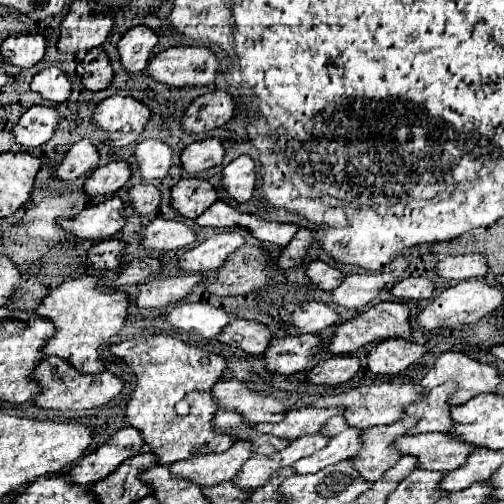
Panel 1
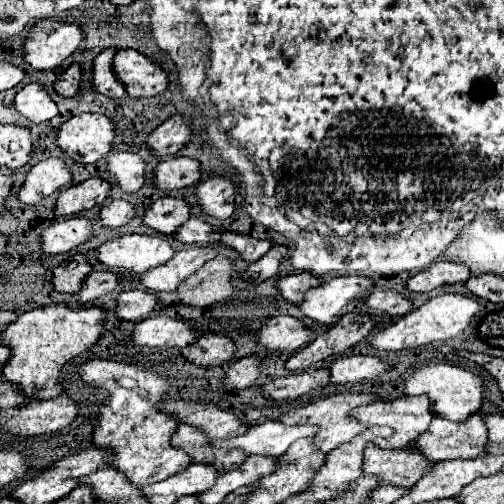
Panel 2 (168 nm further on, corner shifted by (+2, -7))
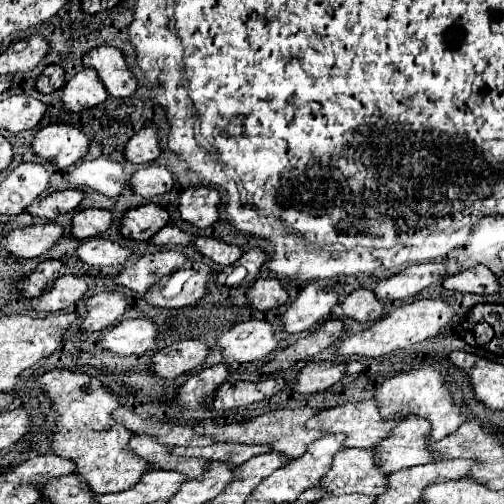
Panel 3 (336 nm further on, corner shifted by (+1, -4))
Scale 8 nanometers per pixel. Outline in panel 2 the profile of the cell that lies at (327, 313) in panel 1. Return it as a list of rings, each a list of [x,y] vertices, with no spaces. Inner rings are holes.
[[[272,317],[268,323],[260,327],[258,343],[268,351],[286,351],[294,353],[302,345],[310,343],[314,339],[314,333],[302,325],[296,317]]]

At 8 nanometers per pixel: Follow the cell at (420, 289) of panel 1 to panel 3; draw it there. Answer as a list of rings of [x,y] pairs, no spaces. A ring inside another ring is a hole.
[[[369,288],[353,290],[343,302],[343,314],[347,318],[355,318],[361,322],[381,318],[381,310],[383,310],[383,300],[379,300],[375,292]]]

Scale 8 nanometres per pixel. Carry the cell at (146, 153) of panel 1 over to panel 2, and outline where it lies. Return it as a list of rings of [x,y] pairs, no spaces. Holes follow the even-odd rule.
[[[134,151],[112,153],[106,159],[106,169],[114,175],[116,185],[124,193],[136,193],[146,183],[146,179],[144,179],[144,161]]]

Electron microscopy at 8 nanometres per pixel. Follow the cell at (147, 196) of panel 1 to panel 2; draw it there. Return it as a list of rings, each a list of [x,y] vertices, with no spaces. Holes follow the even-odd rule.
[[[116,199],[116,201],[112,201],[112,203],[108,203],[100,209],[100,219],[98,221],[100,221],[102,227],[116,229],[116,227],[126,225],[134,217],[134,213],[136,213],[136,209],[130,203]]]

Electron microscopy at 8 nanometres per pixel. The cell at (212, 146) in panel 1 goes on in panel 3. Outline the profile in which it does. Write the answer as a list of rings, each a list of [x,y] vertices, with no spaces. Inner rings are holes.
[[[147,166],[133,174],[131,188],[135,194],[143,198],[153,198],[169,192],[175,186],[173,172],[165,166]]]

